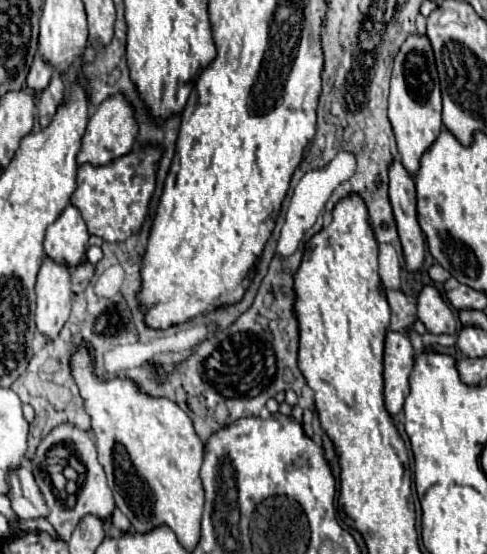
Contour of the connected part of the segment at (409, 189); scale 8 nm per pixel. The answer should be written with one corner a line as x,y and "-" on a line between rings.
400,160
390,166
390,202
398,224
398,236
404,248
408,272
418,272
424,264
426,242
416,216
416,188
412,176
404,170

